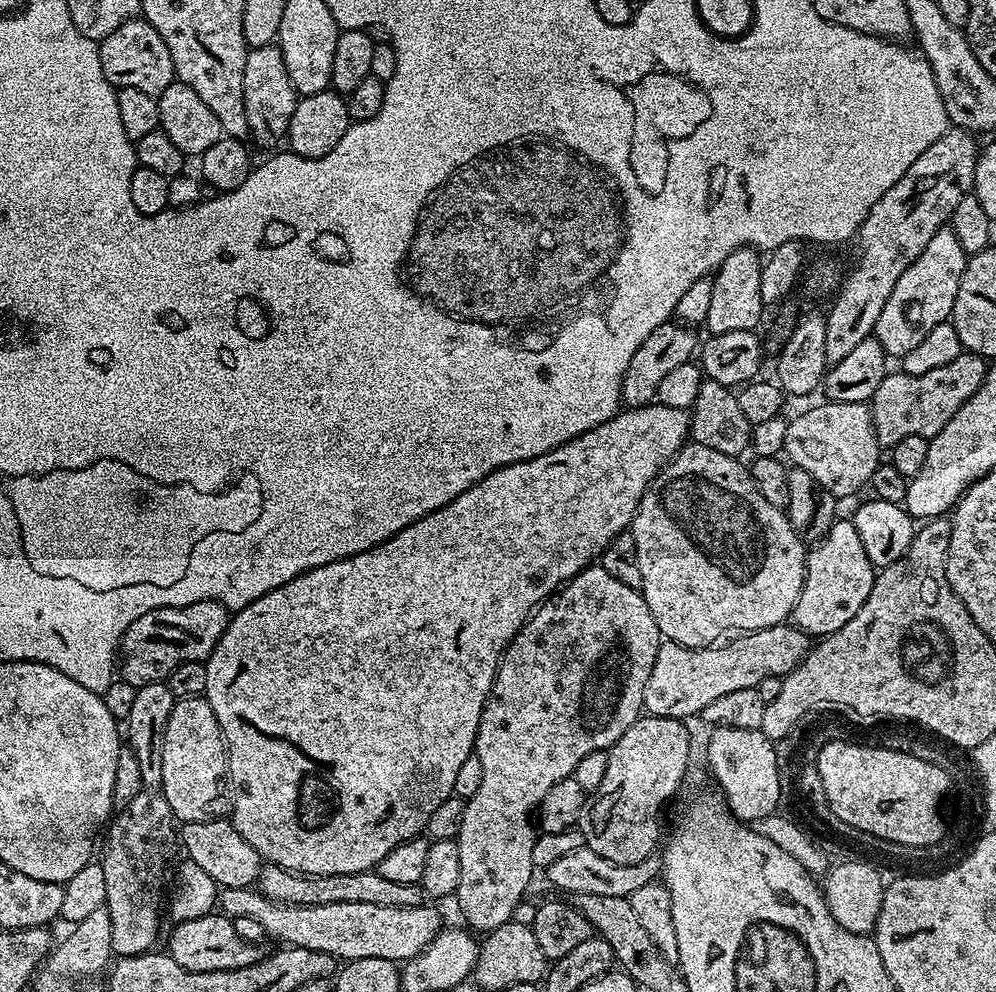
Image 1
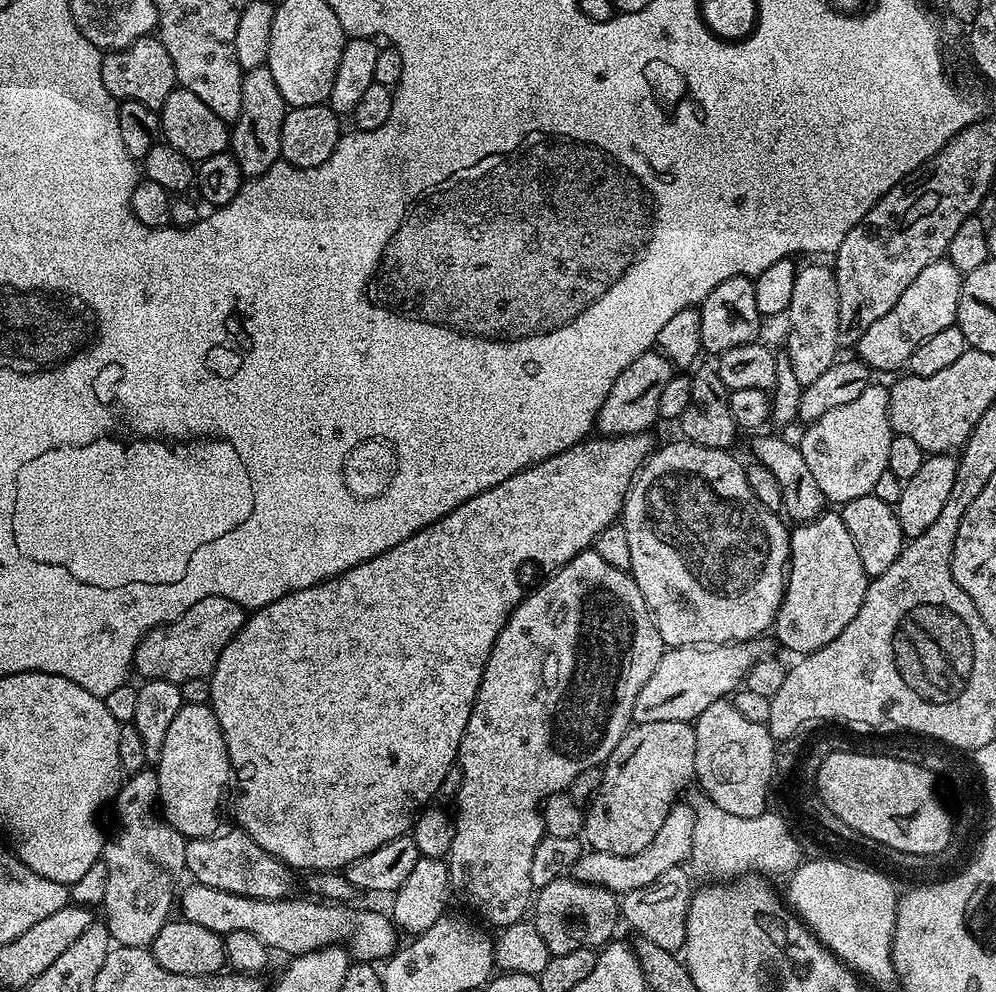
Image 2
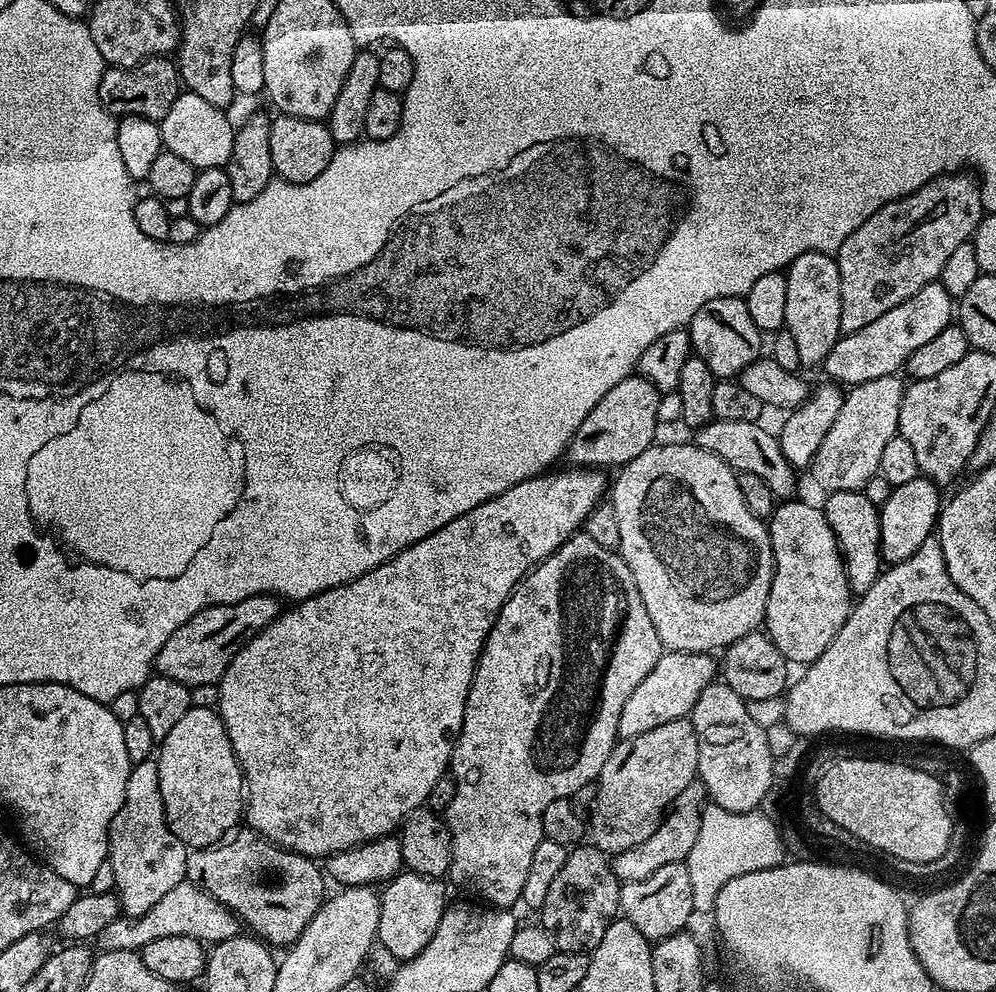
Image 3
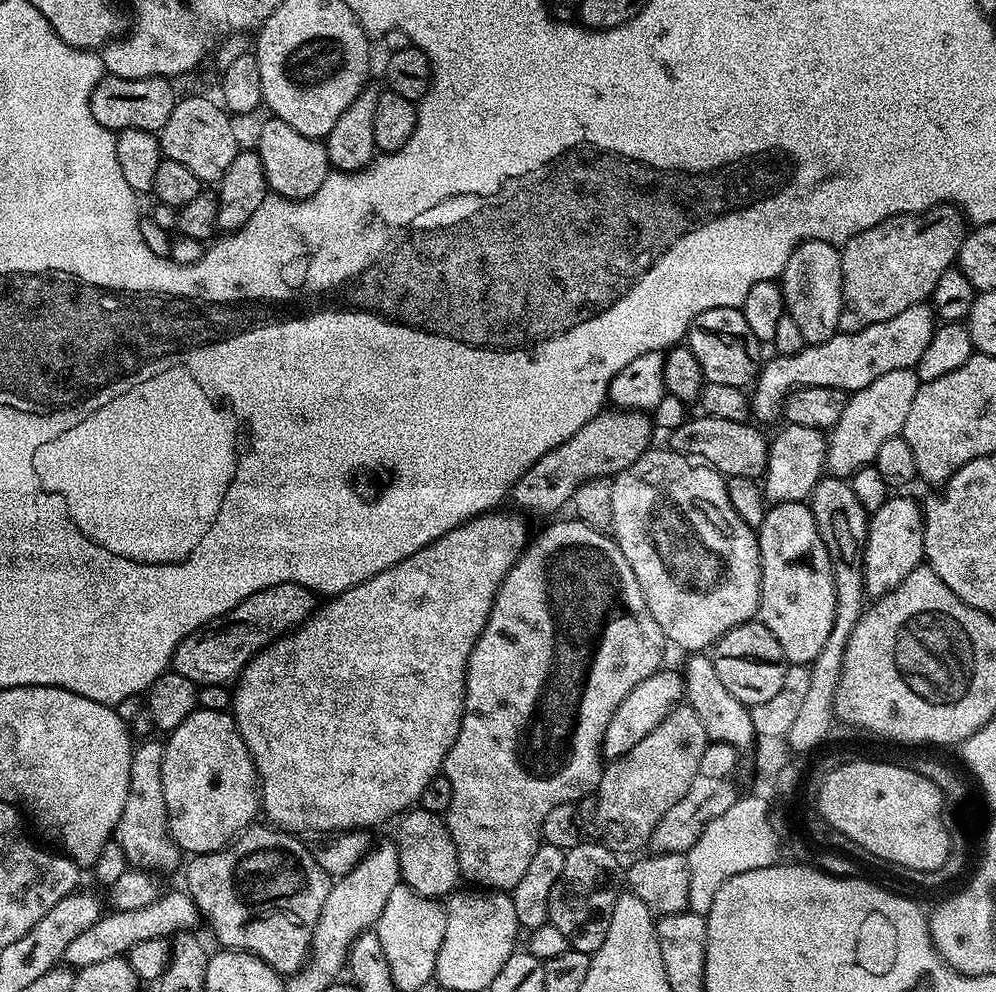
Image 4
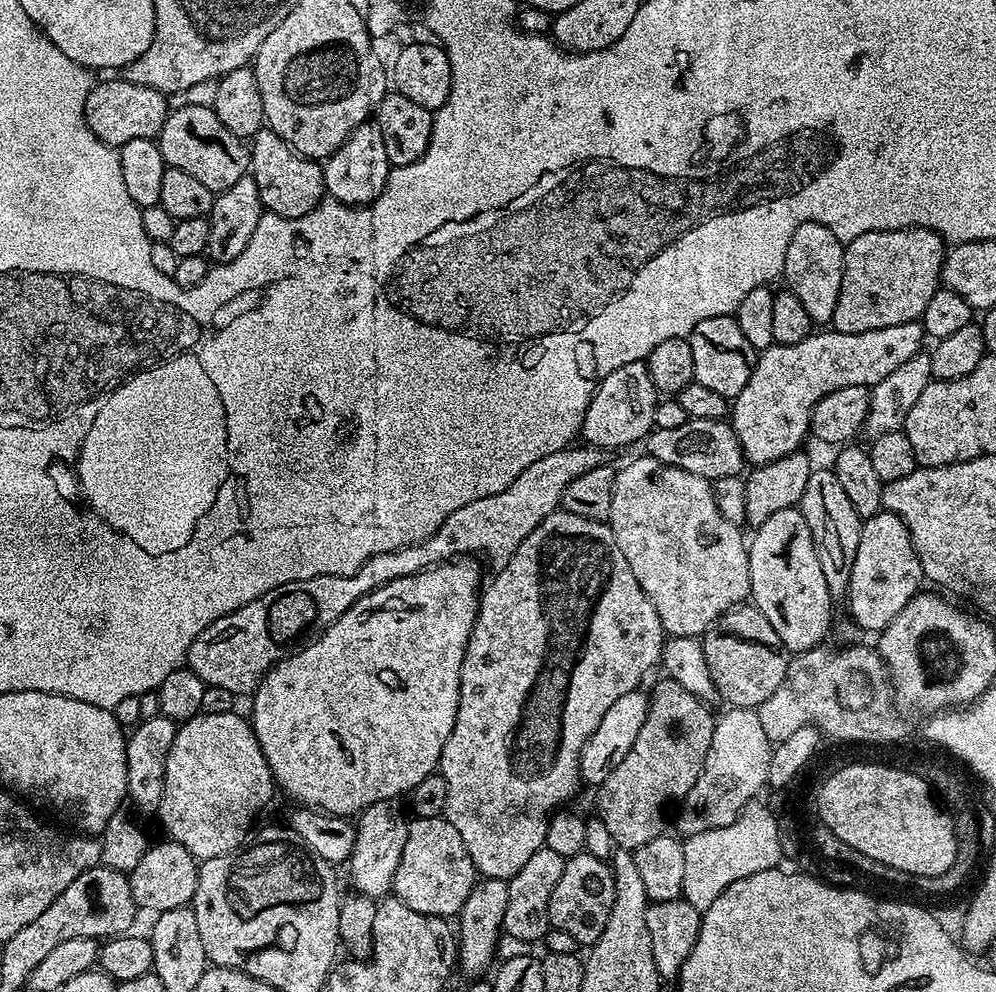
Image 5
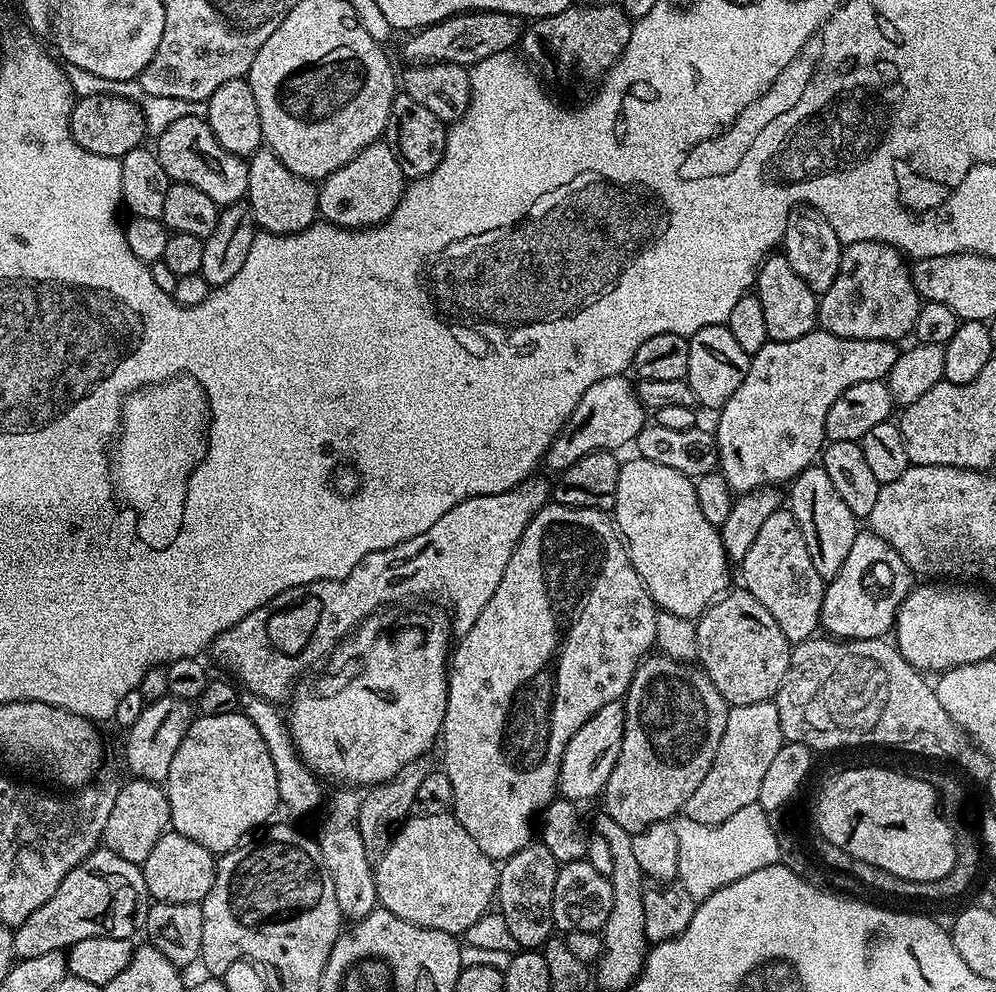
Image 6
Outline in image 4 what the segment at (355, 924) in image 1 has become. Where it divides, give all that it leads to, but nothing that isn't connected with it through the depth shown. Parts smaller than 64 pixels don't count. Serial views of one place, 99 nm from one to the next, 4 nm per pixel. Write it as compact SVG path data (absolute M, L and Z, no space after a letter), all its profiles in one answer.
M184 890L167 891L150 906L142 906L142 910L112 910L109 913L109 916L108 913L101 915L94 926L86 926L86 930L82 930L82 934L78 934L78 938L72 939L70 946L66 946L62 960L69 969L79 970L98 962L107 962L109 958L127 957L128 951L138 946L138 942L147 942L149 938L171 938L178 932L195 929L195 924L202 920L192 897Z

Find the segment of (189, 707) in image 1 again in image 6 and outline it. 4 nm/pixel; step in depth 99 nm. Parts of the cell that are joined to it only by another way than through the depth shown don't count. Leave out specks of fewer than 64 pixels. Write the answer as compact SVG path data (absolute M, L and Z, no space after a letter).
M240 710L230 714L214 714L213 716L197 715L193 719L192 725L186 730L186 738L182 738L182 746L178 746L178 750L174 753L174 762L170 762L170 774L166 781L166 791L172 814L171 827L178 834L198 842L198 846L206 846L206 850L210 850L214 854L228 852L249 834L263 829L275 817L272 815L275 814L276 808L281 807L280 795L278 794L278 774L274 772L274 762L270 762L270 750L266 750L266 742L262 742L262 734L258 730L254 730L254 722L250 722L250 718L246 718L243 711Z

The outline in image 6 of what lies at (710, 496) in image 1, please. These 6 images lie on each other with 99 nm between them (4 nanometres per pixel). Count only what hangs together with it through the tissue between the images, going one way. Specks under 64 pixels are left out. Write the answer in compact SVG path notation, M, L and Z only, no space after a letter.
M631 458L624 460L618 474L618 494L614 509L614 523L628 549L628 557L636 573L642 578L657 609L679 616L698 618L729 587L730 561L722 546L717 525L702 514L693 477L658 462Z

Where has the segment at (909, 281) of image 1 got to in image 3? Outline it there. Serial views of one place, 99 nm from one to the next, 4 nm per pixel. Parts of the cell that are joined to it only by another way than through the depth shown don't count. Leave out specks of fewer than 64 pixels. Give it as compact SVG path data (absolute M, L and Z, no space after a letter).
M939 282L927 284L918 290L918 294L894 306L894 310L886 310L882 318L874 318L870 326L862 326L862 330L841 335L834 350L826 354L822 371L828 375L825 377L829 381L841 386L855 386L874 378L895 376L907 365L910 354L914 354L918 346L930 342L930 338L946 330L953 320L954 297Z

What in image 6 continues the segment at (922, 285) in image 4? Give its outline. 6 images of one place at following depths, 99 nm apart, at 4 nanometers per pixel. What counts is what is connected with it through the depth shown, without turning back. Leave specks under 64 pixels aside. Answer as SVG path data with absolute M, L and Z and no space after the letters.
M873 240L854 242L843 245L834 283L830 286L830 290L826 290L819 297L818 324L823 331L834 334L838 338L900 342L904 335L912 332L921 303L920 295L916 293L916 287L912 281L909 261L905 259L900 249Z

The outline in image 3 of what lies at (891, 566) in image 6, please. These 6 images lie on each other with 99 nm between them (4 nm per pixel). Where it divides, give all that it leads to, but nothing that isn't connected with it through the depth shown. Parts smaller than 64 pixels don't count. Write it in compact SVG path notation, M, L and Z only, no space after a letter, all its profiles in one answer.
M915 476L910 482L893 488L880 510L880 558L885 565L891 566L910 558L933 535L938 524L942 507L941 489L927 476Z

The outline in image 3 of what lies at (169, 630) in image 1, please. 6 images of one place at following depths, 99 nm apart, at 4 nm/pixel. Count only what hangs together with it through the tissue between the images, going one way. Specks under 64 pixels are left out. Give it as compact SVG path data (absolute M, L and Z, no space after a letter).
M269 594L242 598L242 602L233 604L208 605L198 614L194 614L194 618L187 620L181 628L174 630L174 634L170 634L170 638L166 638L166 646L162 646L162 650L158 650L156 655L155 671L166 678L174 678L174 682L187 684L189 689L203 684L219 684L222 674L226 670L226 666L230 666L234 654L238 654L238 650L242 650L242 646L246 646L246 642L250 642L267 624L274 622L280 615L282 604L279 603L281 604L281 601L275 595Z

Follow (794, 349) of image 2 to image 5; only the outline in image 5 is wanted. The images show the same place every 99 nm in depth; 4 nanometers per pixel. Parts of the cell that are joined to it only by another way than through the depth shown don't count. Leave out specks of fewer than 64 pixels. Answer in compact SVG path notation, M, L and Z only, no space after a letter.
M802 222L798 230L790 238L790 246L786 246L784 271L787 291L802 302L806 314L810 314L813 325L831 325L834 306L838 306L838 290L842 286L842 270L844 269L845 245L826 226L818 222Z

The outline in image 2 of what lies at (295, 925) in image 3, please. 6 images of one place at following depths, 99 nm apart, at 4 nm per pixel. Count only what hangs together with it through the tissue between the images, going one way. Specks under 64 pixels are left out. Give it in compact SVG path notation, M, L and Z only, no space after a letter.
M224 831L210 836L194 836L185 843L184 866L187 875L192 875L195 883L259 900L283 900L293 895L293 869L262 850L262 846L258 846L258 842L254 842L254 838L247 836L244 831Z

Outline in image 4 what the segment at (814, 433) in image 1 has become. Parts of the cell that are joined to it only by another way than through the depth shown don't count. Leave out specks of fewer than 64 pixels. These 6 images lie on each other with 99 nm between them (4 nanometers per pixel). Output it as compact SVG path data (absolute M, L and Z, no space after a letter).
M903 368L890 370L890 374L882 374L882 378L874 378L870 386L851 393L844 401L842 418L838 418L827 437L827 475L850 478L859 468L875 465L878 449L890 438L903 433L920 385L915 368Z

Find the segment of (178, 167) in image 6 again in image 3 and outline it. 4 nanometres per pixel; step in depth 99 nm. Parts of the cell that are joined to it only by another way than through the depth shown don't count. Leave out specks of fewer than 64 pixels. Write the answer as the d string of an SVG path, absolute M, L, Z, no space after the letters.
M187 90L181 91L180 97L174 102L174 106L170 106L170 114L166 114L166 118L162 118L158 122L164 148L167 151L178 154L178 158L182 158L185 162L190 162L190 166L194 166L198 170L201 168L225 167L232 159L234 138L236 137L236 128L234 124L228 121L228 115L229 113L225 109L218 106L210 106L210 102L205 102L204 99L198 98L198 94Z

